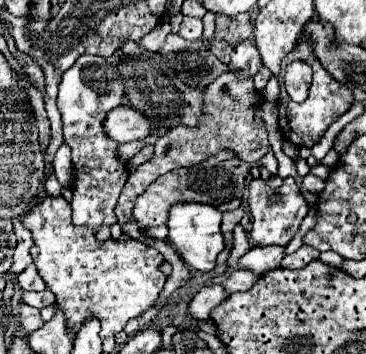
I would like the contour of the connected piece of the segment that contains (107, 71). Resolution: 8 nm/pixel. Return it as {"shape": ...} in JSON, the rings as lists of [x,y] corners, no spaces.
{"shape":[[[80,56],[64,74],[58,86],[58,110],[62,114],[64,124],[64,140],[72,148],[72,164],[76,170],[74,182],[74,200],[72,200],[72,222],[86,224],[94,232],[98,226],[116,222],[114,206],[122,192],[122,186],[128,180],[126,162],[116,158],[116,142],[108,140],[102,130],[104,112],[128,104],[124,100],[124,84],[120,84],[120,76],[112,64],[102,60],[100,56]]]}

